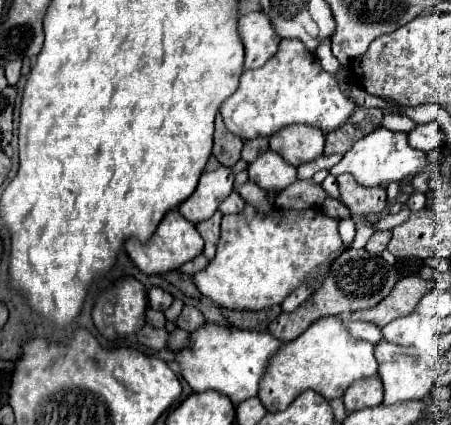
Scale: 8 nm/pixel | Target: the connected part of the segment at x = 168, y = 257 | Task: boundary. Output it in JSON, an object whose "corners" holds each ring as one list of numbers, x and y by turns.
{"corners":[[176,209,164,217,164,221,158,225,158,229,154,231,154,237,150,237,148,243,140,243,134,239,130,239,126,243,126,251,128,251,130,259,136,263,136,267,142,273,148,273,148,275,164,275,172,269,178,269,182,263,200,255,202,249,204,249,204,241,200,237,200,233]]}

